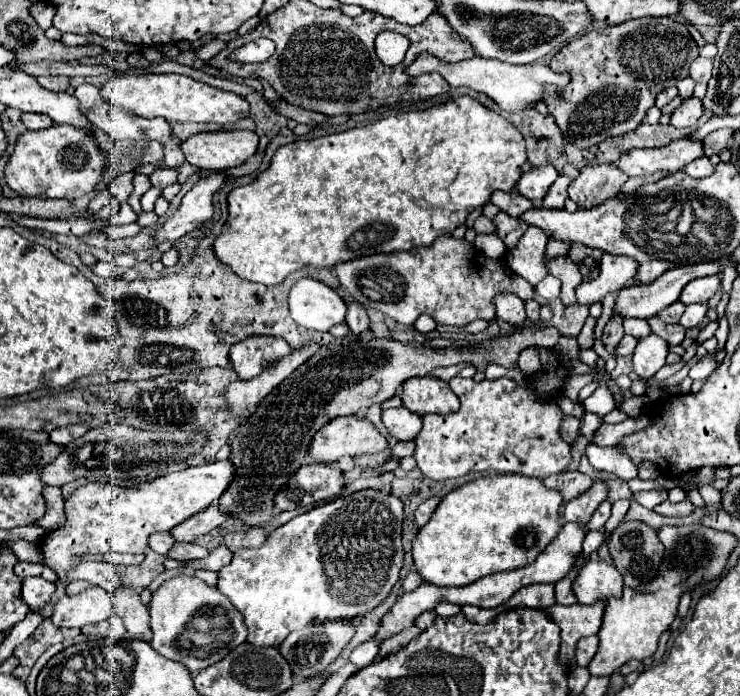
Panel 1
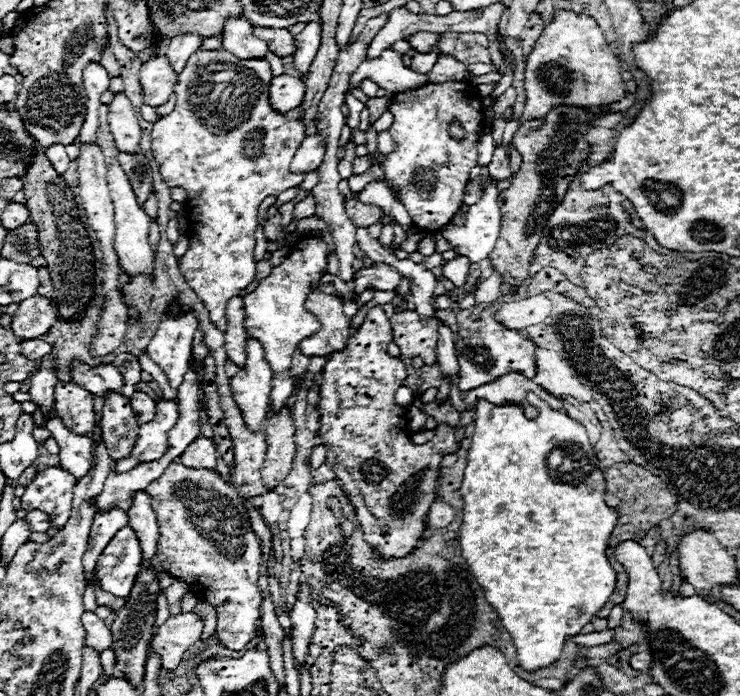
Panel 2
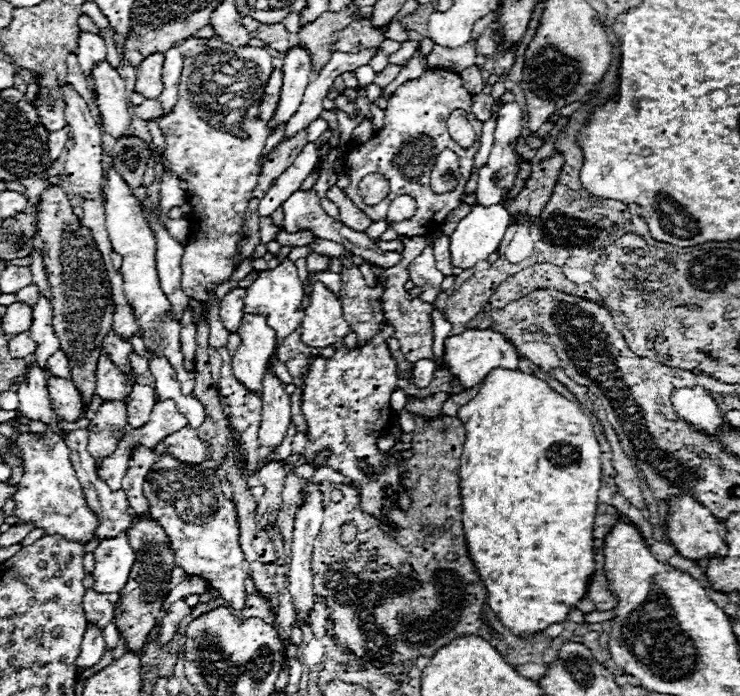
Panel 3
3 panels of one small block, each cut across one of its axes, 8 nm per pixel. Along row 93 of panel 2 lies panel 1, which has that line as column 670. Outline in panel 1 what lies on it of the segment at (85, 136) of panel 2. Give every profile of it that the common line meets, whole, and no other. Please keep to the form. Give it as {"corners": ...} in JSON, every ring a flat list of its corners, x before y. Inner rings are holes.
{"corners":[[676,86,668,87,658,94,658,98,656,98,656,106,658,106,658,108,664,108,666,104,670,104,670,102,677,96,678,88,676,88]]}

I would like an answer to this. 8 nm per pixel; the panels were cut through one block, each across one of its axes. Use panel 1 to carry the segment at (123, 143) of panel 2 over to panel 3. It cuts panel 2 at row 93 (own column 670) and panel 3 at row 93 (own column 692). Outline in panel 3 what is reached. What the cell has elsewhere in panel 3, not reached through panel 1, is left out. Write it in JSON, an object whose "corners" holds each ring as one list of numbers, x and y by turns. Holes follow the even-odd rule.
{"corners":[[108,60,98,62,92,68,92,80,98,94,98,104,102,112,102,130,114,138,128,136,130,114,124,90,124,80,112,68]]}

